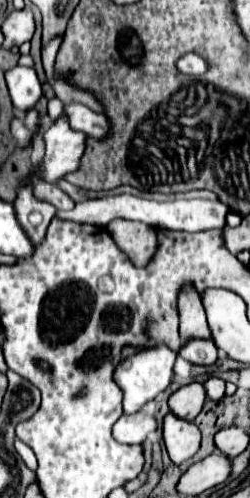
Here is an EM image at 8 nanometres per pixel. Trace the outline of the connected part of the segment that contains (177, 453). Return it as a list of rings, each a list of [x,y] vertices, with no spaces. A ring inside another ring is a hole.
[[[168,412],[164,416],[164,446],[168,456],[174,464],[182,464],[184,460],[192,458],[200,448],[200,430],[194,422],[182,420]]]

